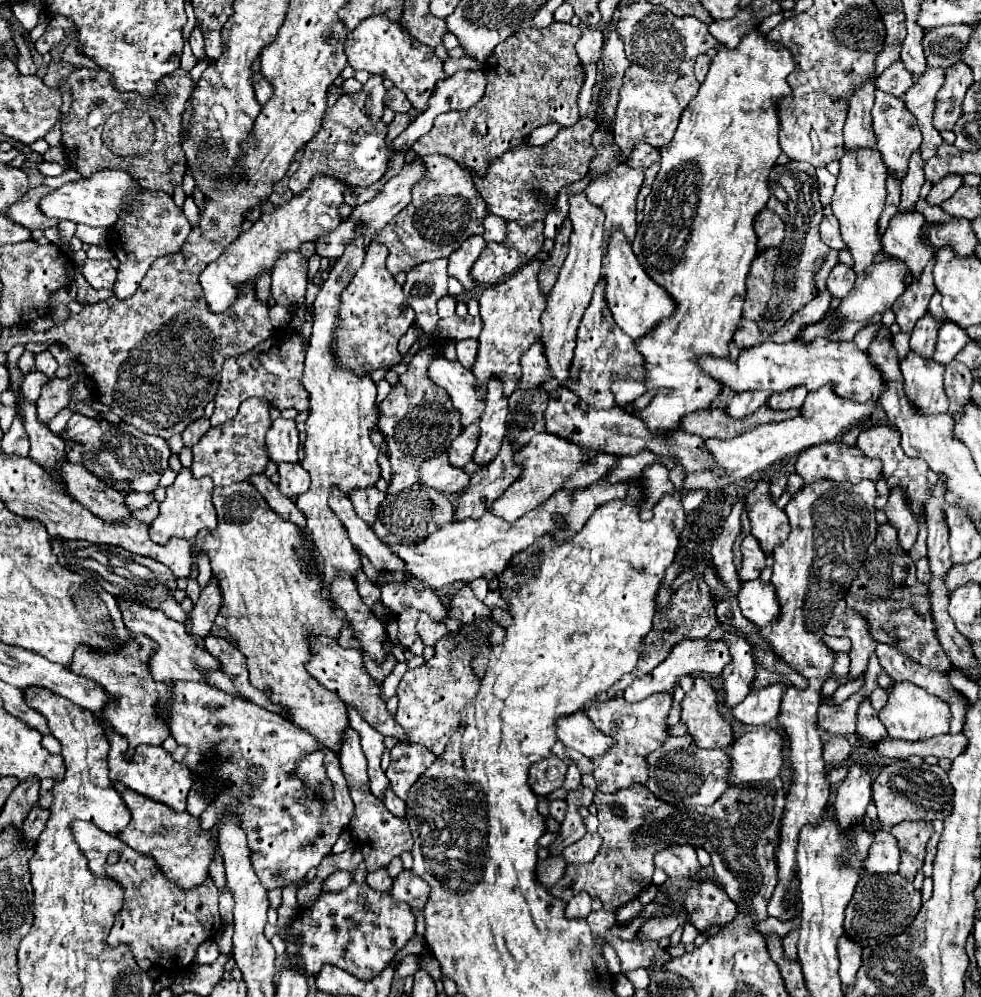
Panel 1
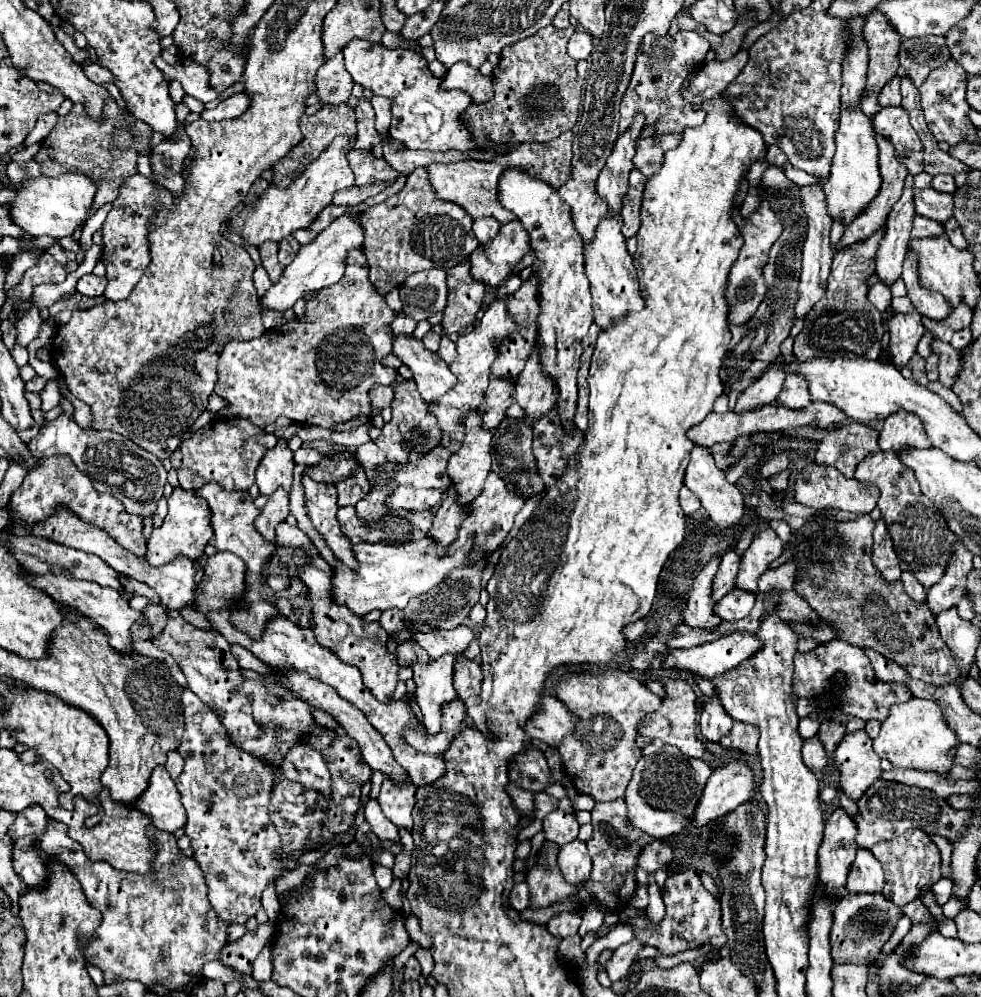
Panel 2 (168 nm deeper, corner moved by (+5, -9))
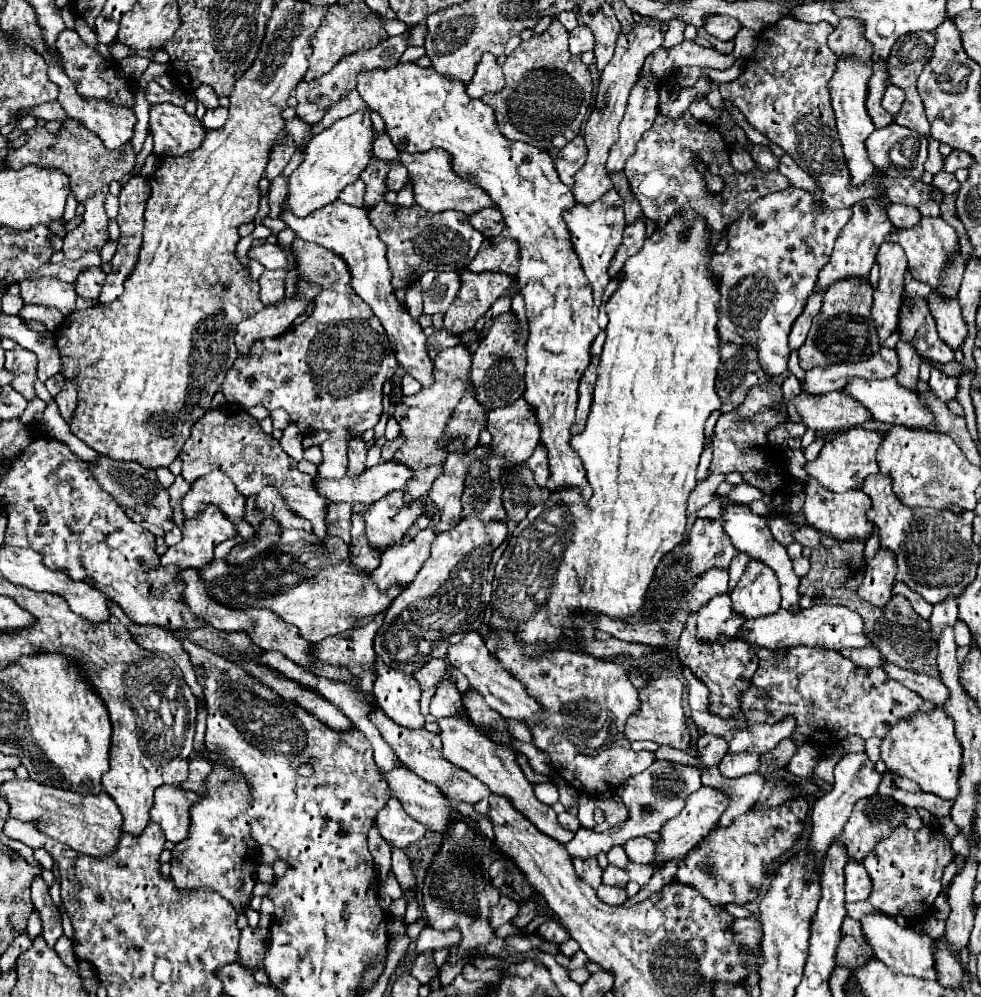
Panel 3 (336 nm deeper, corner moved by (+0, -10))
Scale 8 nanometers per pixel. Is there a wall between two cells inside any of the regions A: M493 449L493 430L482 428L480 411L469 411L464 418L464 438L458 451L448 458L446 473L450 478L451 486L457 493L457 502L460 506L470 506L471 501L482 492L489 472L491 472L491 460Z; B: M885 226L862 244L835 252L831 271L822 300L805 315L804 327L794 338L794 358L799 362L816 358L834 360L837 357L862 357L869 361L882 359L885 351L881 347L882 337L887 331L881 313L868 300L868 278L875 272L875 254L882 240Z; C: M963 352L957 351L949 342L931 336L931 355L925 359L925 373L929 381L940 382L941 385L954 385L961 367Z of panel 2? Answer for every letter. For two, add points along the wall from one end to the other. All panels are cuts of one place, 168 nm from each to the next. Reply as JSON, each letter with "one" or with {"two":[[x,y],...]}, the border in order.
{"A":"one","B":"one","C":{"two":[[931,353],[938,359],[937,371],[939,381]]}}

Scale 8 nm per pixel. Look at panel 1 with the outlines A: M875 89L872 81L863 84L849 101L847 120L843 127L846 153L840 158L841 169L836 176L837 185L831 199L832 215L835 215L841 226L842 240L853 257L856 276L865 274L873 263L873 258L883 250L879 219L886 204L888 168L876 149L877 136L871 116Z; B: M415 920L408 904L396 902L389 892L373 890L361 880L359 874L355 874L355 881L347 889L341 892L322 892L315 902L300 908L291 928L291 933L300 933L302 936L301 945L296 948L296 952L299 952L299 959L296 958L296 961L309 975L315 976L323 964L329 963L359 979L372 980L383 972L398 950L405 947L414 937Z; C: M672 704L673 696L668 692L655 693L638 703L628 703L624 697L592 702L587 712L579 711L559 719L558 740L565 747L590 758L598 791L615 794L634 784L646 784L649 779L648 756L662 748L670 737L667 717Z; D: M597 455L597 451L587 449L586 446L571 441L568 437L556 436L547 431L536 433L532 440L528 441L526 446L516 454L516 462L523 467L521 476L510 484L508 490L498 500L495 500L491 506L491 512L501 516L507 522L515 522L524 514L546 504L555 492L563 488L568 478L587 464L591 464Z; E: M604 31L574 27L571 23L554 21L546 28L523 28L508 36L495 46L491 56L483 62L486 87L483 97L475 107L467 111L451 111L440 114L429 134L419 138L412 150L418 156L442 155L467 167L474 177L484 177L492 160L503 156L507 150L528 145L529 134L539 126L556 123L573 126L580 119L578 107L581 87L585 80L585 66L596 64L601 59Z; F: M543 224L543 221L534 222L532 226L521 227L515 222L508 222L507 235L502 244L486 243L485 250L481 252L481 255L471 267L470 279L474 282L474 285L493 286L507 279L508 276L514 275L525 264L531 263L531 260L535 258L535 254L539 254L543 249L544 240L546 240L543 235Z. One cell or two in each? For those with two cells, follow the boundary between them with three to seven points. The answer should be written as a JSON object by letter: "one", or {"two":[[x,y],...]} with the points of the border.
{"A":{"two":[[875,148],[862,148],[846,152]]},"B":"one","C":{"two":[[586,712],[598,729],[615,740],[614,745],[605,754],[590,760]]},"D":"one","E":{"two":[[583,26],[581,35],[574,44],[574,50],[583,67]]},"F":"one"}

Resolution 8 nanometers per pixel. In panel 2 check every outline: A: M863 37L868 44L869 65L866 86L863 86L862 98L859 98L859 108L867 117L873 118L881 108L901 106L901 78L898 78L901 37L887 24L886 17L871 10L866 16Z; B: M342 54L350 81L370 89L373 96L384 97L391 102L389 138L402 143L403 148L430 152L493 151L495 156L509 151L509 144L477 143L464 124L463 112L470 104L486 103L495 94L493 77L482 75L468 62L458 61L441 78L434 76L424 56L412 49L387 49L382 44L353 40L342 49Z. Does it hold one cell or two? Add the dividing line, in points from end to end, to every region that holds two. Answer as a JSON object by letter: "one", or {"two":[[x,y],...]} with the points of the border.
{"A":{"two":[[896,77],[894,76],[877,94],[877,102],[881,107]]},"B":{"two":[[442,78],[441,85],[444,88],[451,89],[456,87],[465,91],[473,103]]}}

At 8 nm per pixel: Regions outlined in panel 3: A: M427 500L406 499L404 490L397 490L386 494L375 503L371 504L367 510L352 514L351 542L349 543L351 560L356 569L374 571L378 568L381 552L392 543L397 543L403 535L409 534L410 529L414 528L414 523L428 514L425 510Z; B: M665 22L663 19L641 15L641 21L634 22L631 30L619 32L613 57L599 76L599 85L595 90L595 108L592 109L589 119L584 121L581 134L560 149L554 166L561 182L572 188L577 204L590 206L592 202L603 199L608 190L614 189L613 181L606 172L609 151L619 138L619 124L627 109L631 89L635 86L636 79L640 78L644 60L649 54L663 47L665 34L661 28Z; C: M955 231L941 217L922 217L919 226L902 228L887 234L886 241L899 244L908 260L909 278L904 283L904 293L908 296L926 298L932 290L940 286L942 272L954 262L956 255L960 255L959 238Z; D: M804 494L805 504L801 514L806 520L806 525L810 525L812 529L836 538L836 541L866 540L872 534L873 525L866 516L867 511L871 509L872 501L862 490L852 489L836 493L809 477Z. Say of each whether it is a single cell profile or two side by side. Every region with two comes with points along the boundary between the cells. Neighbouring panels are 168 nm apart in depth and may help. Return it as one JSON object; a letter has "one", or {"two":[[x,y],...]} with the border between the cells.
{"A":{"two":[[367,510],[363,517],[366,538],[374,547],[381,551]]},"B":{"two":[[581,134],[586,148],[586,157],[573,175],[572,187]]},"C":{"two":[[909,277],[924,281],[932,289]]},"D":"one"}

